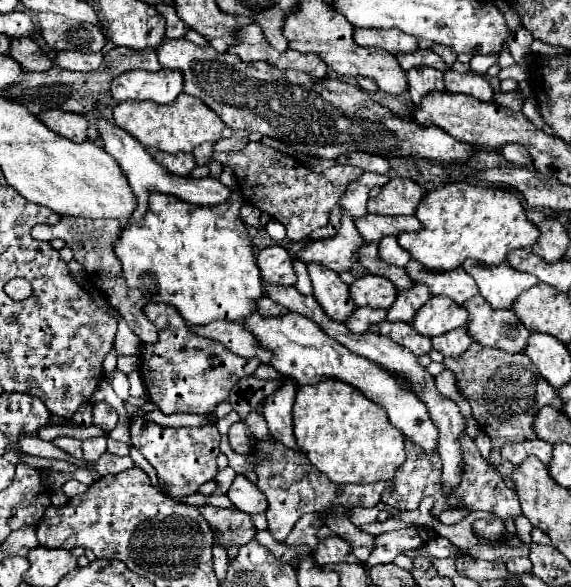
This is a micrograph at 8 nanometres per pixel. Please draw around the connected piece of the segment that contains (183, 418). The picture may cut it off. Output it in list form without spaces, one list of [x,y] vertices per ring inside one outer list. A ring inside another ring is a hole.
[[[158,409],[144,413],[142,419],[146,421],[154,421],[162,427],[198,427],[198,425],[206,425],[206,423],[214,423],[214,417],[206,417],[206,415],[192,415],[192,413],[178,413],[178,415],[164,415]]]

